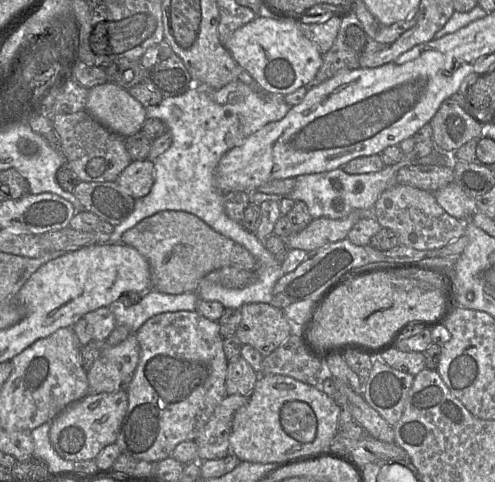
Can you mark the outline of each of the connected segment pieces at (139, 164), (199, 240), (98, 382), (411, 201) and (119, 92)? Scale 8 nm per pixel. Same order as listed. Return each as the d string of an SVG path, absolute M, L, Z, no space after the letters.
M148 159L132 161L116 183L134 199L146 196L154 183L154 163Z
M164 210L143 219L127 230L121 242L134 247L148 261L152 274L153 290L167 294L181 294L198 291L200 281L210 272L224 266L234 266L249 270L257 269L257 260L242 245L213 230L203 220L185 211Z
M130 334L121 343L110 346L101 344L101 351L98 358L94 361L91 369L86 372L89 394L115 393L118 391L126 391L128 385L133 379L134 372L139 362L140 345L136 334Z
M398 184L387 188L375 202L374 211L379 224L395 232L401 245L417 250L439 249L466 235L465 220L449 215L438 204L434 193L413 186Z
M110 82L89 89L85 110L122 137L139 132L147 119L146 108L126 89Z

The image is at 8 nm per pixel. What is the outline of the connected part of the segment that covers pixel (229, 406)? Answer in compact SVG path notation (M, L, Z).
M227 395L215 408L209 421L195 439L199 461L217 460L230 453L229 436L235 413L249 401L249 396Z

